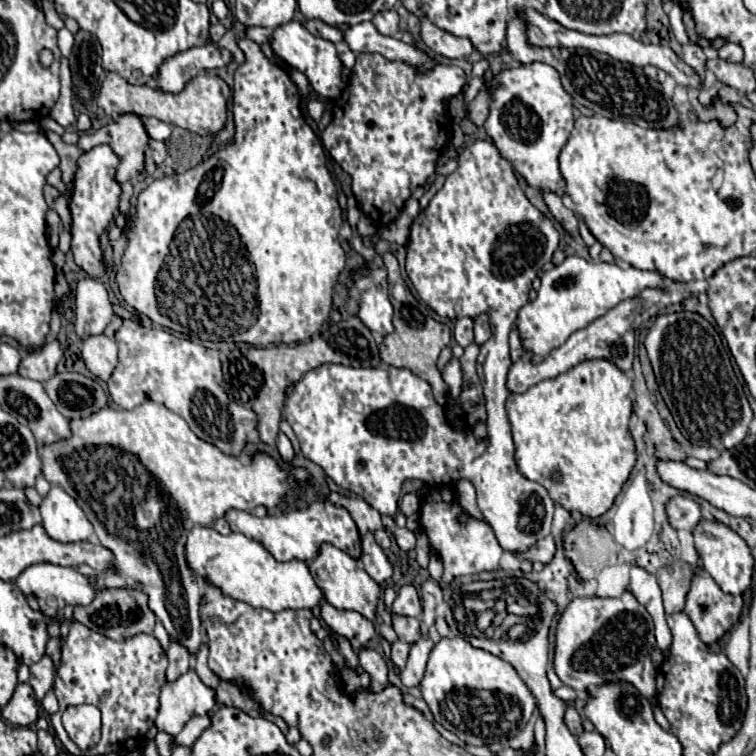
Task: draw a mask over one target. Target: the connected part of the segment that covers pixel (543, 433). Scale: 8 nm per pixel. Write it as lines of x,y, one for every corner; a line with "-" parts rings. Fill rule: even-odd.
586,361
524,393
510,393
506,413
516,447
514,459
526,479
546,487
556,505
590,519
612,507
636,463
628,429
634,413
632,381
616,365

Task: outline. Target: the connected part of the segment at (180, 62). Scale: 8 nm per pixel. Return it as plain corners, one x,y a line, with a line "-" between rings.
208,43
204,47
192,47
168,57
158,67
158,73
152,77
152,85
164,93
180,93
186,83
200,71
218,69
228,65
230,61
232,55
214,43

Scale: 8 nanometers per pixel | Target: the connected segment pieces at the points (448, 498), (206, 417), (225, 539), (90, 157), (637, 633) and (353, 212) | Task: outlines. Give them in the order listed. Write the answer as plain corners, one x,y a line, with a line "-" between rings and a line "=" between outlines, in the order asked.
440,485
428,491
420,505
420,527
426,533
432,549
444,563
444,575
440,581
442,585
450,585
460,575
476,575
500,569
500,557
504,551
500,549
492,527
486,521
474,517
462,521
462,515
466,515
466,511
462,509
458,499
454,497
452,487
448,485
=
126,319
124,325
120,327
120,331
116,333
116,343
120,349
118,367
112,373
112,377
108,379
108,391
110,391
112,401
120,409
134,409
140,403
144,403
144,399
148,397
154,403
162,403
170,411
178,413
202,441
216,445
222,453
232,455
232,457
238,457
242,453
242,449
246,447
246,433
250,433
252,429
258,427
258,417
252,409
240,407
238,403
230,401
228,395
224,393
224,389
222,389
222,365
220,365
218,351
196,345
196,342
188,338
174,337
155,323
152,327
147,328
142,327
136,321
130,321
130,319
=
196,525
184,545
184,557
188,567
198,577
218,587
224,595
252,607
262,607
268,611
312,609
322,599
322,591
316,583
312,585
312,575
304,561
278,563
258,541
248,539
242,533
220,535
212,527
=
98,145
92,151
84,153
78,159
78,171
74,179
70,213
72,213
72,253
74,261
92,277
100,277
104,271
102,251
100,251
100,235
108,227
118,209
120,185
114,181
118,157
108,149
108,145
=
630,591
618,599
572,599
556,625
554,671
564,685
578,693
584,693
590,685
600,685
600,681
628,681
636,685
642,697
654,701
656,671
650,661
654,647
656,639
652,633
652,617
=
353,195
347,197
347,218
348,222
353,230
356,233
356,224
363,214
360,206

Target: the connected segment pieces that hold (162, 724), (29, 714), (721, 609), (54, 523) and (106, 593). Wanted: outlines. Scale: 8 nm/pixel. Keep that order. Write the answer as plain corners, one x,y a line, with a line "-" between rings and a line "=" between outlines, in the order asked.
188,669
176,681
166,681
162,685
156,727
170,735
178,735
192,715
208,715
214,705
214,689
204,685
194,669
=
18,683
12,699
2,709
2,717
14,725
28,727
38,719
38,701
28,683
=
702,571
692,581
684,613
692,619
700,639
710,645
740,619
742,597
724,593
716,581
=
52,485
42,499
40,515
46,533
60,543
78,543
94,537
92,523
86,519
84,511
58,485
=
102,589
88,607
74,607
74,621
86,625
88,629
102,633
110,639
122,641
136,633
152,633
156,625
156,615
148,607
148,595
144,591
130,589

